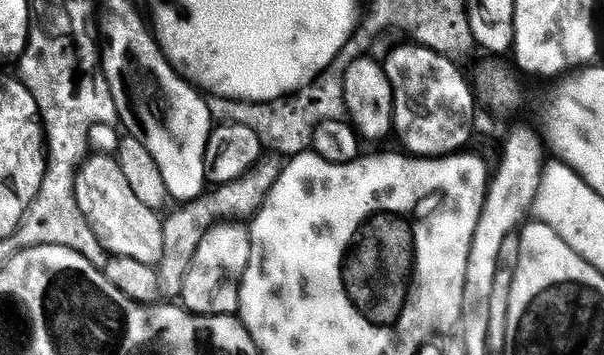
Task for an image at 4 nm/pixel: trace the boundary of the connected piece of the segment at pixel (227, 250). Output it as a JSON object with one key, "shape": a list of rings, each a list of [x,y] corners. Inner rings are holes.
{"shape":[[[224,221],[214,225],[199,241],[191,265],[183,277],[180,302],[194,315],[237,315],[243,273],[251,261],[249,227],[241,221]]]}

